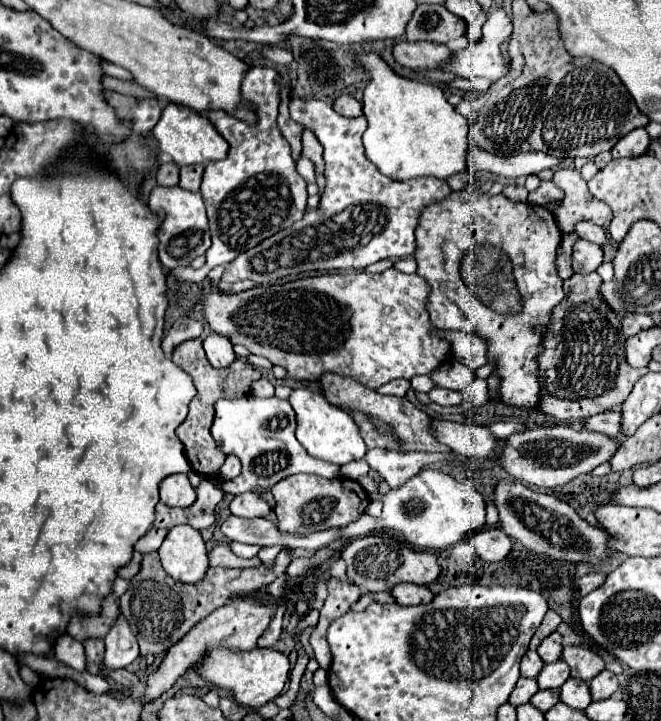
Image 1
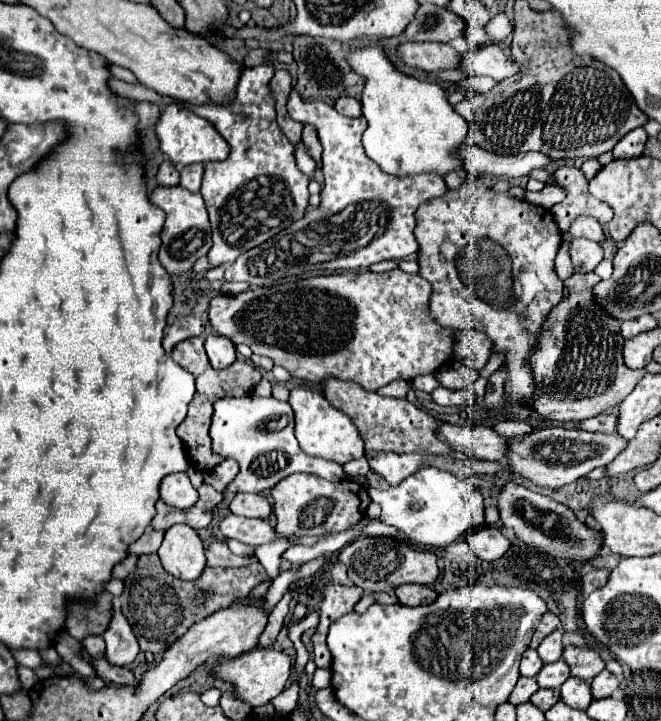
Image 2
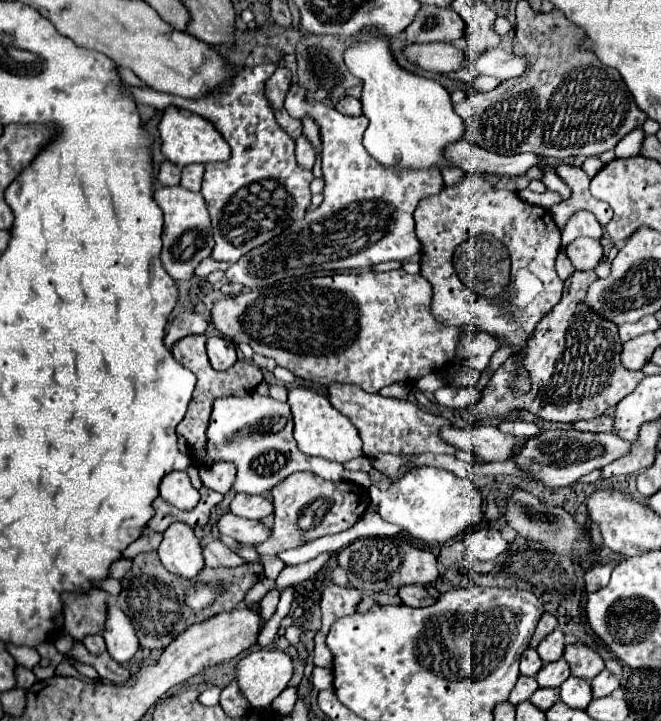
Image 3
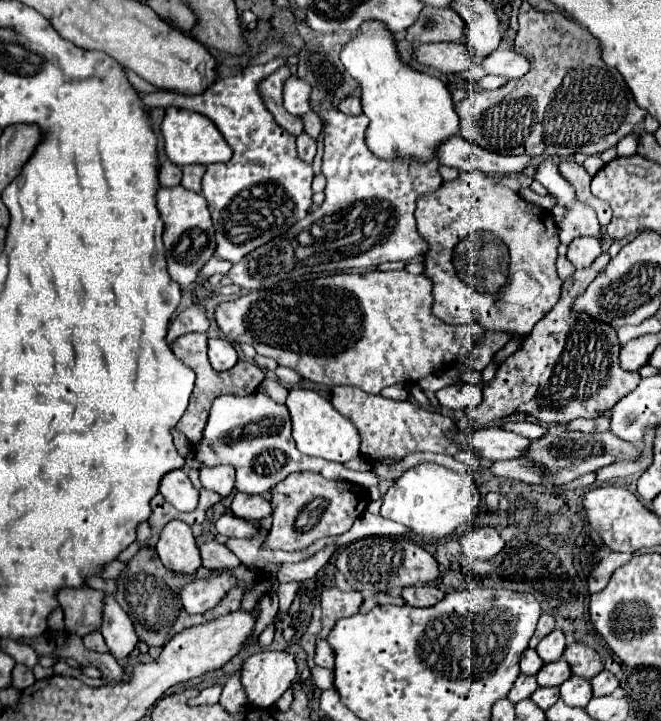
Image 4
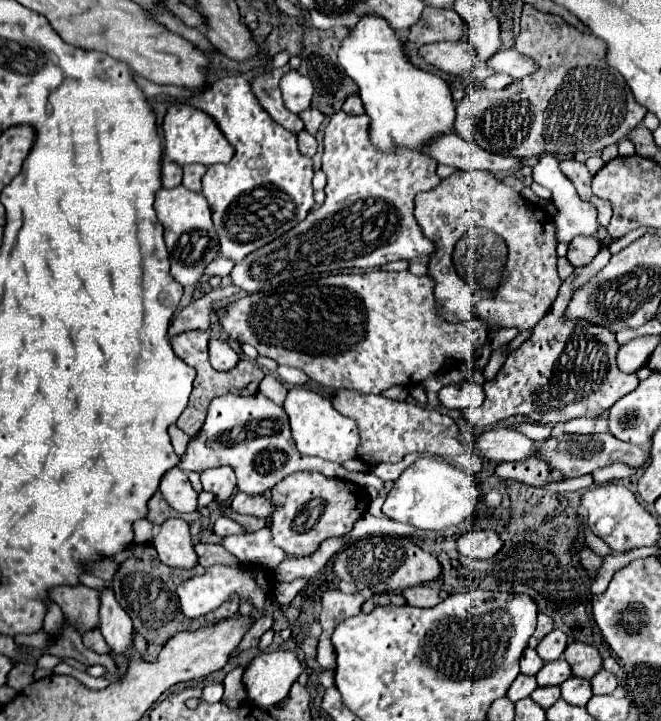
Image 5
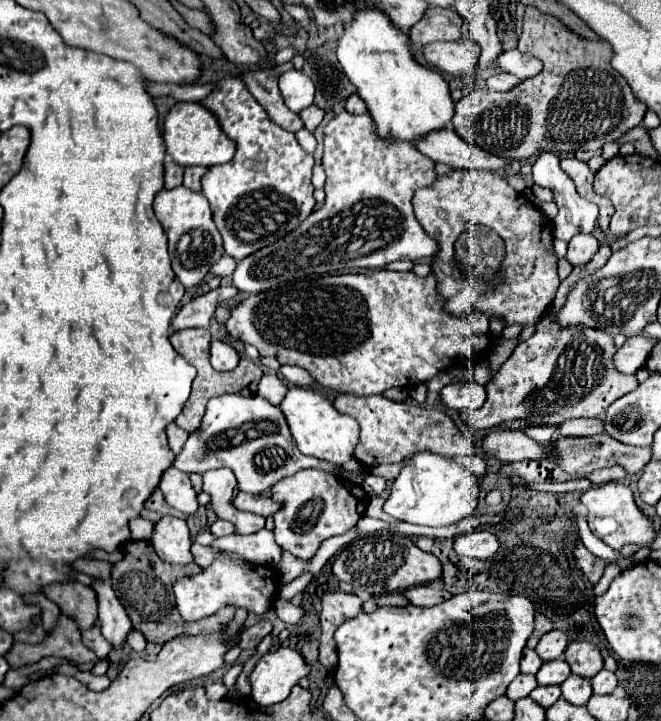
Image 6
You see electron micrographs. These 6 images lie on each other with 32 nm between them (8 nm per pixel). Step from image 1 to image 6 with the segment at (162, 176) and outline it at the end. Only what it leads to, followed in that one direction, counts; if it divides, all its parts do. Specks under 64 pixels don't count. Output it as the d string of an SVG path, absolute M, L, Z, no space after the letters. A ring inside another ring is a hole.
M168 160L166 162L166 188L176 188L182 184L182 174L184 174L184 168L178 166L176 162Z

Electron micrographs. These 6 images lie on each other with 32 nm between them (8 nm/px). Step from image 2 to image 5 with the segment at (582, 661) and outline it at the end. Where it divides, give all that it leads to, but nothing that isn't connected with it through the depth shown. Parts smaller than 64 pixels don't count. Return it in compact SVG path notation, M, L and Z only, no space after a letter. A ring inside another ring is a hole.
M572 642L564 650L564 660L570 664L572 674L580 678L592 678L602 670L602 658L598 650L584 642Z

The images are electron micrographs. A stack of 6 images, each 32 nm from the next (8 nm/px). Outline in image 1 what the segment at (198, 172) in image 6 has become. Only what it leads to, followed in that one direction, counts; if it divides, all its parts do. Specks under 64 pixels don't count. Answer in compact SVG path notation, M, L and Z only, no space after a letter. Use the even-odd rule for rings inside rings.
M192 164L192 166L182 166L180 168L180 188L190 190L190 192L198 192L200 190L200 182L202 182L202 172L204 166L202 164Z

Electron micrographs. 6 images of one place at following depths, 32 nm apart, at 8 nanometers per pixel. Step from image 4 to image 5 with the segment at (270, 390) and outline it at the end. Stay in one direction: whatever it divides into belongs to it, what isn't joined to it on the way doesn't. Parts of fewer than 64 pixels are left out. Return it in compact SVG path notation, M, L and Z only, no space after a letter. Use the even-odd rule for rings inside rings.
M266 374L260 382L260 394L270 398L274 404L282 404L286 392L288 392L288 388L278 378L274 378L272 374Z

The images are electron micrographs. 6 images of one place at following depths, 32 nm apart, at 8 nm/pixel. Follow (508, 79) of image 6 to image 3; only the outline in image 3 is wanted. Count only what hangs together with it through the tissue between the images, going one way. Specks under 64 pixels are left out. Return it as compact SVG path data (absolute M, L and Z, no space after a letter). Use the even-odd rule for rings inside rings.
M480 76L480 78L476 78L476 80L474 80L470 86L472 86L474 90L480 90L480 92L488 92L488 90L496 88L500 82L502 82L502 80L496 80L494 76Z

